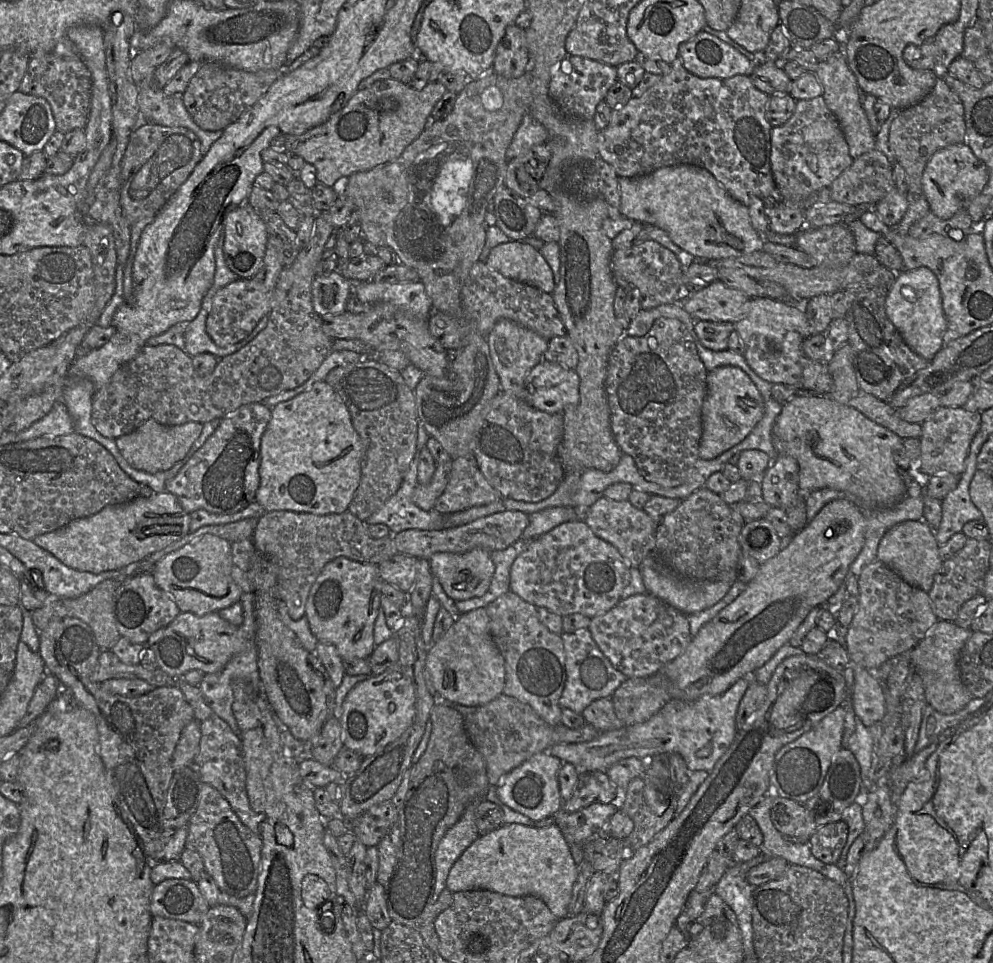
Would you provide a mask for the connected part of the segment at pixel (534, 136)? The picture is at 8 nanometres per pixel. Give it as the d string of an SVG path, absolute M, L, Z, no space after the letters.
M528 112L524 115L507 148L506 159L510 161L535 145L545 144L547 140L546 128Z

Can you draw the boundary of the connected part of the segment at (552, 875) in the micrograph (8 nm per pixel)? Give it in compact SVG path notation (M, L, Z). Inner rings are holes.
M503 824L480 837L459 857L446 880L452 893L489 890L502 895L537 896L558 920L568 916L568 906L579 869L557 824L547 827Z

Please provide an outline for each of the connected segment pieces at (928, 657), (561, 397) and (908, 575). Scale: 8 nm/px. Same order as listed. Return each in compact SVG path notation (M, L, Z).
M938 620L926 636L909 651L914 673L922 679L926 703L945 715L960 711L973 698L962 682L958 666L960 652L970 634L970 628L962 628L954 621Z
M543 359L532 368L525 380L525 401L548 413L563 413L565 408L579 402L580 378L574 369Z
M924 520L901 522L882 537L877 559L894 570L904 581L928 593L933 586L935 574L943 564L934 531Z

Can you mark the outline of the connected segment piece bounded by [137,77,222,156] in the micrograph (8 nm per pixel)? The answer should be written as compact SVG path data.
M145 77L138 86L137 102L141 119L162 126L185 127L193 131L200 140L202 156L222 135L221 130L207 131L200 128L184 105L183 93L165 94L162 88L154 86L153 77Z

